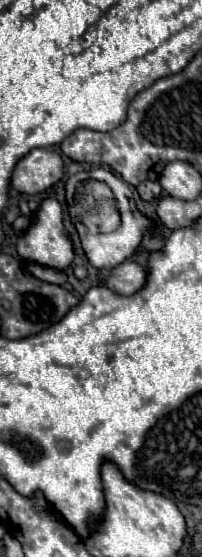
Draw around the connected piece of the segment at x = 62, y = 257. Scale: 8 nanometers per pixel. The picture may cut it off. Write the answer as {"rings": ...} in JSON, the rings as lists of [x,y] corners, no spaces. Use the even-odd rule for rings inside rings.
{"rings":[[[44,199],[40,203],[30,227],[18,239],[16,251],[18,251],[18,255],[22,259],[34,261],[34,263],[44,265],[44,267],[52,267],[52,269],[60,269],[60,271],[70,267],[70,263],[74,259],[74,247],[72,247],[72,241],[66,235],[64,221],[62,221],[62,207],[60,207],[60,203],[56,199]]]}

